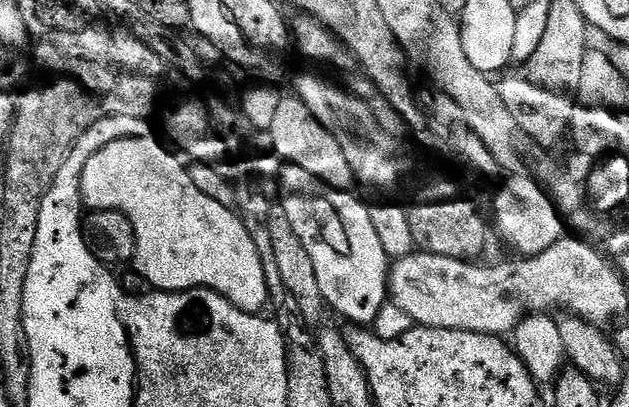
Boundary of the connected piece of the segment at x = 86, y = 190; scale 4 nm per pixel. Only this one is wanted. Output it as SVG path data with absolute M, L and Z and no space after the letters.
M148 136L145 138L117 140L105 148L101 148L101 152L97 152L97 156L93 156L89 160L89 164L85 164L85 172L79 181L79 190L83 194L84 207L88 211L116 210L119 214L127 217L129 224L133 224L133 232L137 240L133 269L151 285L148 287L154 288L159 292L178 292L180 290L206 288L217 292L222 298L232 302L238 310L244 310L246 314L259 314L262 311L262 306L266 307L268 305L269 299L267 296L267 285L265 284L265 272L261 268L261 256L257 256L257 248L253 244L253 240L249 240L249 232L245 232L238 214L235 213L232 207L217 204L217 200L209 200L209 196L205 196L205 192L201 192L197 188L197 184L193 184L188 167L186 165L183 167L161 143L154 142L153 138Z

